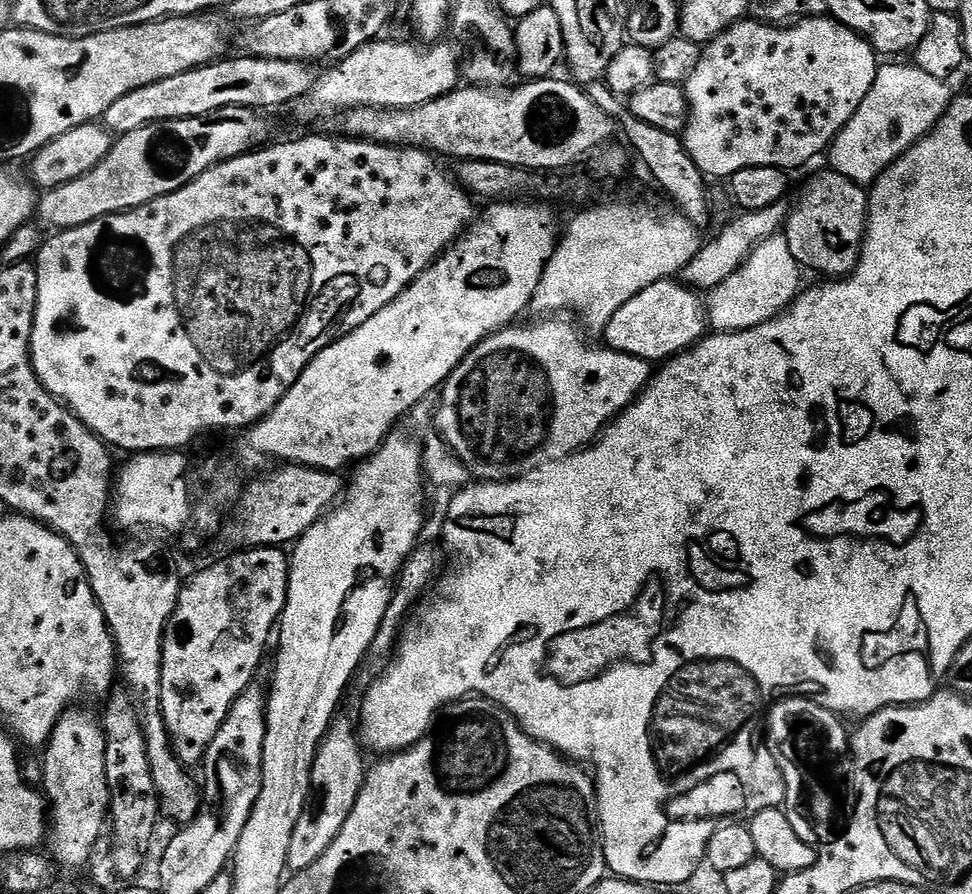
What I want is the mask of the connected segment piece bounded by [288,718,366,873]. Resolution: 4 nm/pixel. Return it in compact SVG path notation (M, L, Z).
M337 719L329 728L320 749L312 763L312 789L308 791L308 807L302 810L302 818L298 818L298 826L294 826L288 851L288 868L293 873L309 868L338 838L354 802L358 798L360 788L366 775L365 753L358 739L357 729L348 720Z

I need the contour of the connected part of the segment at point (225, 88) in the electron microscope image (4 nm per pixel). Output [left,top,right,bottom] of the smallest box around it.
[104,54,317,134]

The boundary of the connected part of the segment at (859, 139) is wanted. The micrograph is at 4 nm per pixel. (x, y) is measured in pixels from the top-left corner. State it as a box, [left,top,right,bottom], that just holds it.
[827,62,954,186]

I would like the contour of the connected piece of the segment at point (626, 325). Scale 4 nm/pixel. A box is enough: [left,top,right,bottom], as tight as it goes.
[602,278,706,362]

